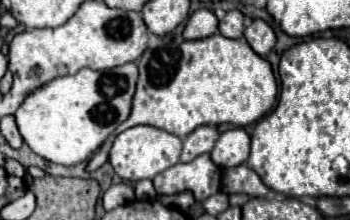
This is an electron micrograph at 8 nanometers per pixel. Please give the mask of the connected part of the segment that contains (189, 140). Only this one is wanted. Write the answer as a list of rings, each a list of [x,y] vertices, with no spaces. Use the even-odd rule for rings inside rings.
[[[198,126],[194,132],[190,132],[184,138],[184,148],[182,148],[180,162],[190,162],[200,154],[212,152],[216,140],[218,140],[218,130],[214,126]]]

